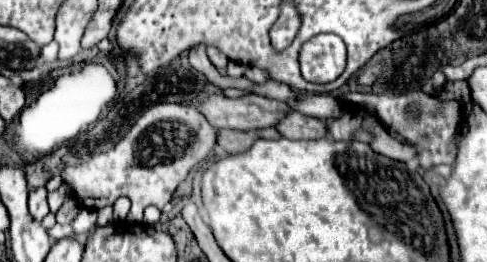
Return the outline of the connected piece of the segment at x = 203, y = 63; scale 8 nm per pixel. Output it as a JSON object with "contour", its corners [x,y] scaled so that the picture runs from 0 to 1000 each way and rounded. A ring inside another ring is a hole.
{"contour":[[[409,164],[409,172],[400,172],[400,179],[388,187],[388,233],[392,233],[392,248],[396,248],[405,271],[413,271],[433,317],[450,324],[454,340],[470,332],[470,302],[466,302],[466,294],[454,294],[450,271],[446,271],[446,263],[437,256],[437,240],[429,233],[425,195],[421,195],[421,164]]]}

